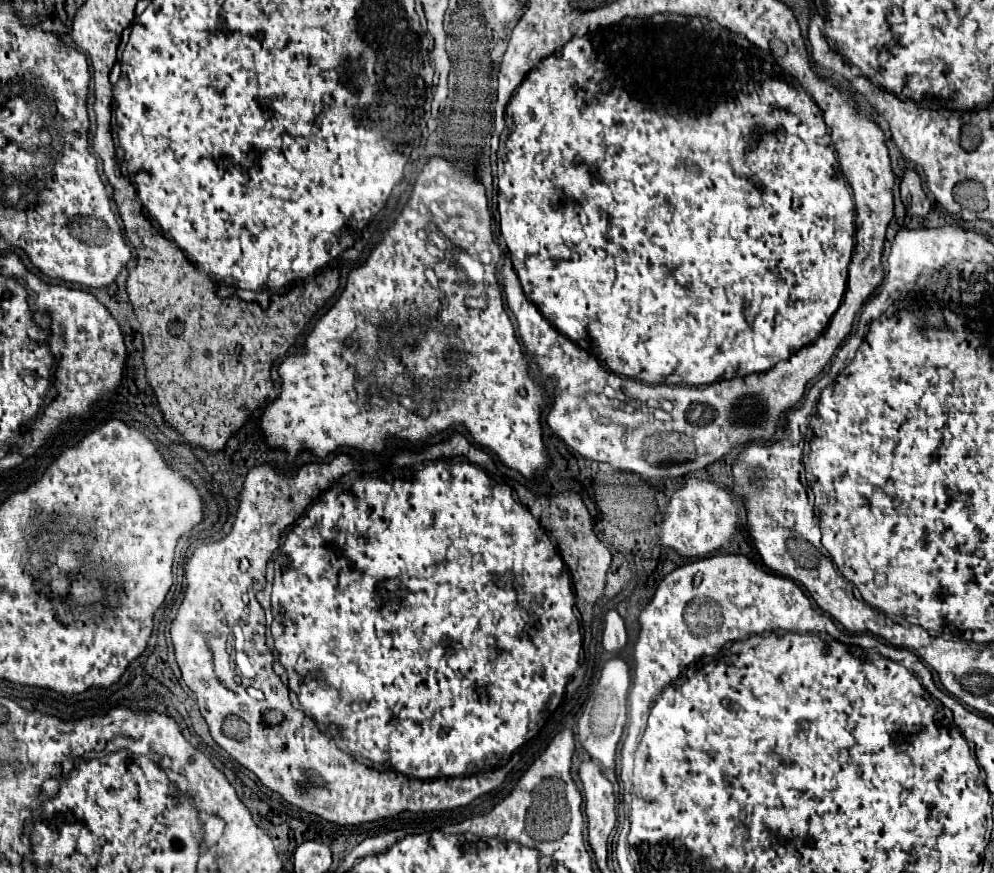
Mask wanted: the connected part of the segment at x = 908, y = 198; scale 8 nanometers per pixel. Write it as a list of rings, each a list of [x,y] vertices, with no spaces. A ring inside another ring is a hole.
[[[907,170],[901,180],[901,202],[905,204],[905,208],[911,216],[925,218],[931,210],[931,202],[927,200],[927,196],[921,188],[919,174],[913,170]]]

